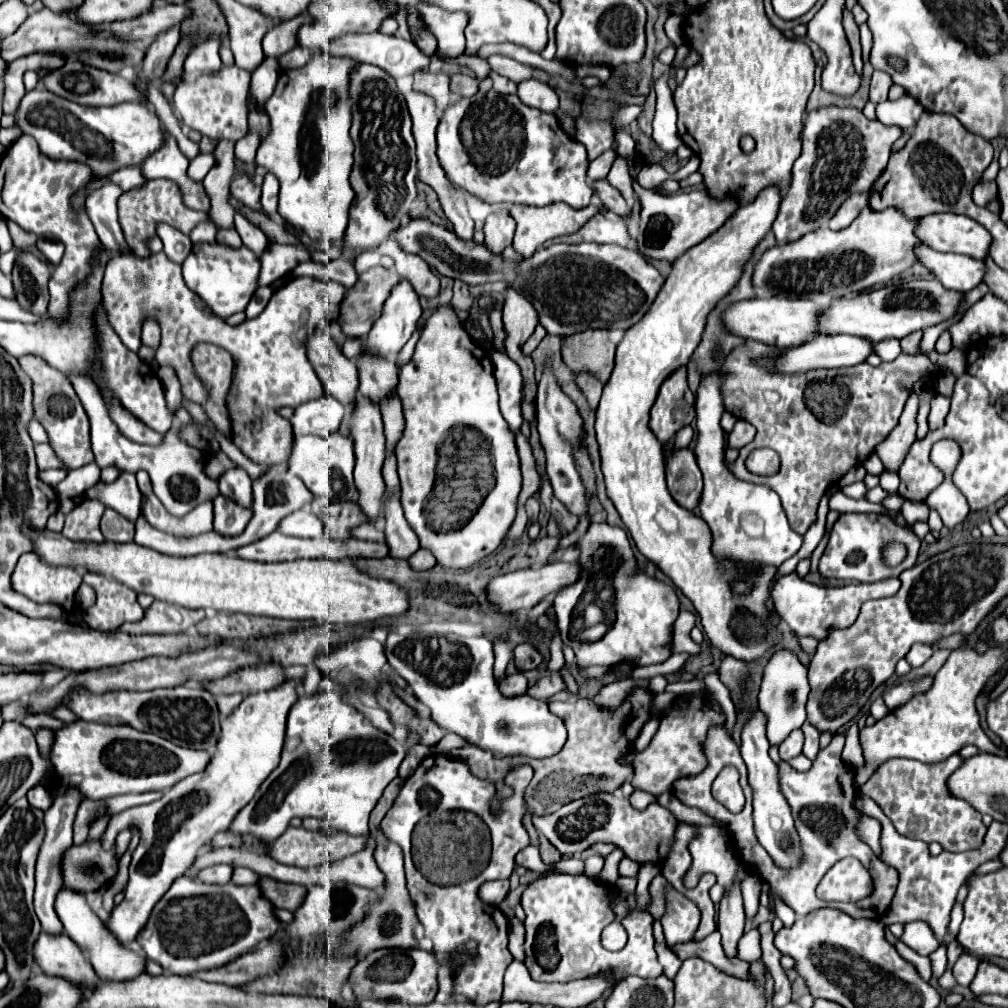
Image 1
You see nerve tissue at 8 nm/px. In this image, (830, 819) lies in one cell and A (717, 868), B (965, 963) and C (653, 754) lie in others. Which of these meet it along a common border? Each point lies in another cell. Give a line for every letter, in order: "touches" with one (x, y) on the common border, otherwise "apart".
A: touches (729, 842)
B: apart
C: touches (704, 756)

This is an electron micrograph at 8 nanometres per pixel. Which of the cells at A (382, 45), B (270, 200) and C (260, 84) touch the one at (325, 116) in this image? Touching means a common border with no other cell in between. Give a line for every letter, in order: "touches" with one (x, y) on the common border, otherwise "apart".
A: touches (340, 56)
B: touches (278, 188)
C: touches (272, 93)

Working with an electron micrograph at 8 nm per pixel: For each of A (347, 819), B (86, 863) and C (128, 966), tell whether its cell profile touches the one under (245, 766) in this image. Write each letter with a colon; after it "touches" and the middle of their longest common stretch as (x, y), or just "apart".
A: touches (271, 770)
B: touches (104, 847)
C: touches (114, 934)

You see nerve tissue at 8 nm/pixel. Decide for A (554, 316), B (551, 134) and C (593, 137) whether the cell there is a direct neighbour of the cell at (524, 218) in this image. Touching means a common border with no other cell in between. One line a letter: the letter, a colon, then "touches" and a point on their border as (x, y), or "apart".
A: touches (532, 253)
B: touches (551, 204)
C: apart

